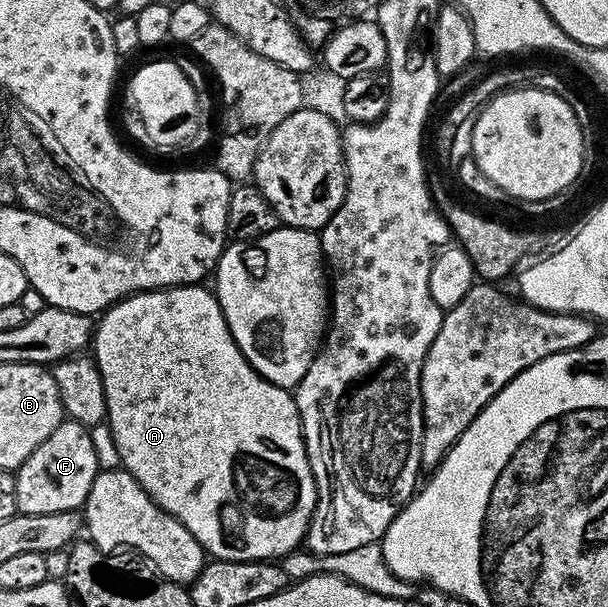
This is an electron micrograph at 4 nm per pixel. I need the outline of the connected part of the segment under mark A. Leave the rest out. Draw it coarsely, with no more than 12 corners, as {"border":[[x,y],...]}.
{"border":[[204,284],[91,338],[120,464],[219,561],[304,542],[294,394]]}

